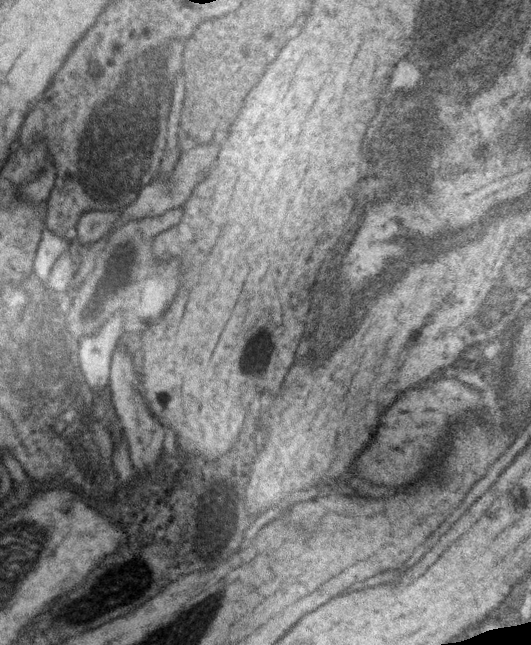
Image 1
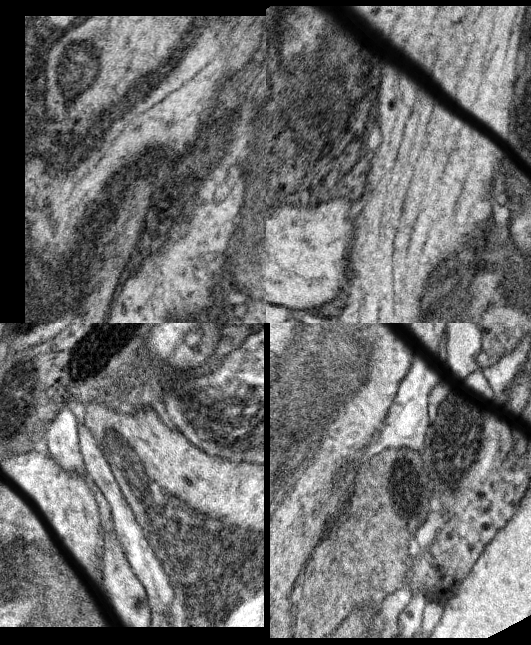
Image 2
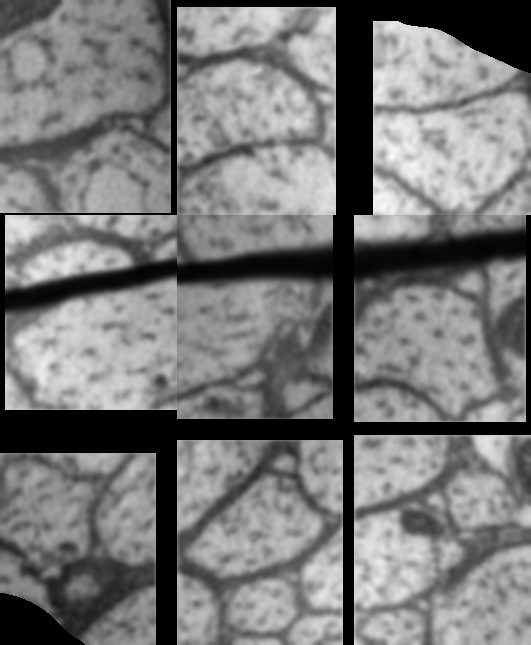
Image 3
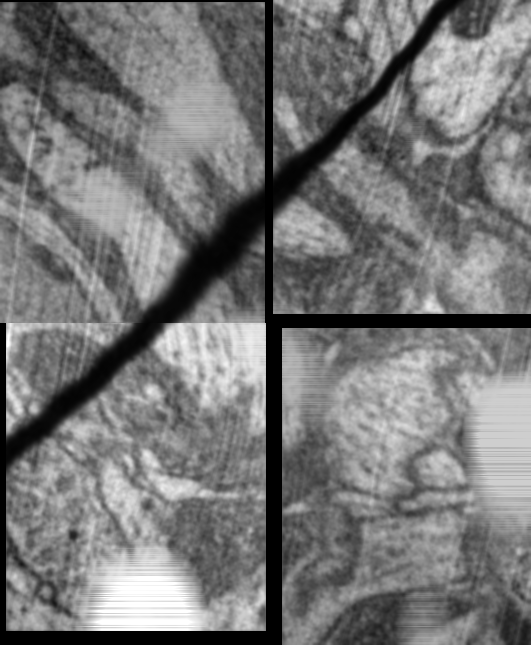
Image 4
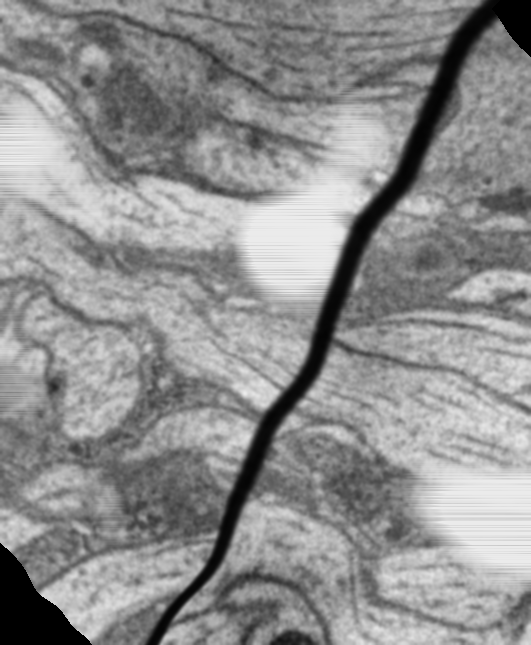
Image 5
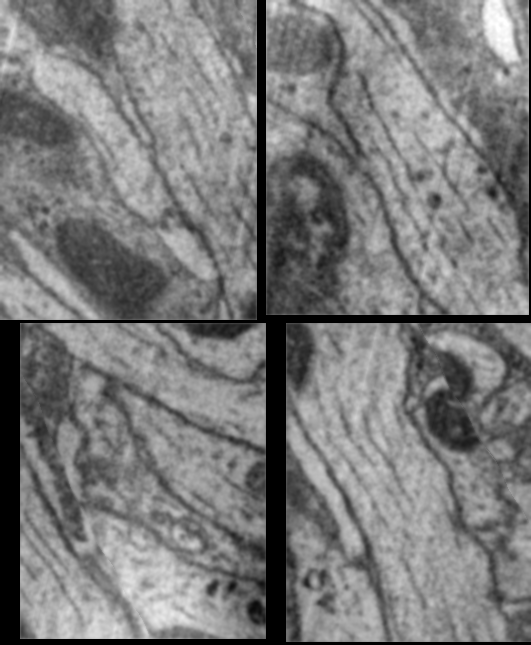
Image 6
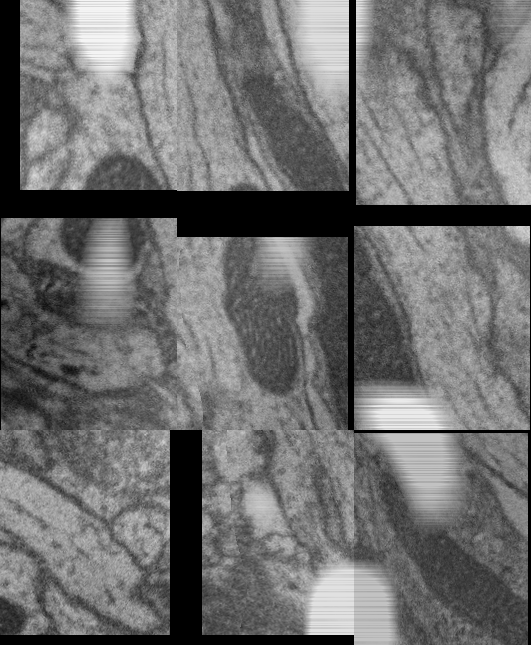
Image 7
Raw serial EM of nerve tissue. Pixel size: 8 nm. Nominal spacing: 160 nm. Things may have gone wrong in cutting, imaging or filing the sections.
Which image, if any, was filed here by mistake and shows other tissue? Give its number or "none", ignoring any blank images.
3

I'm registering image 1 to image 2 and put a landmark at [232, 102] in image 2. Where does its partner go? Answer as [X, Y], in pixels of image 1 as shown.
[362, 236]

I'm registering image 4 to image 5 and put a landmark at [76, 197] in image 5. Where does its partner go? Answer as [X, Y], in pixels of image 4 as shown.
[319, 544]

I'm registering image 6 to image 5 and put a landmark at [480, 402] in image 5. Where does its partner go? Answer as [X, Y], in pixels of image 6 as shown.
[153, 114]

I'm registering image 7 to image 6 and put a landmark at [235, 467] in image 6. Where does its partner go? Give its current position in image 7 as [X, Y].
[11, 436]

